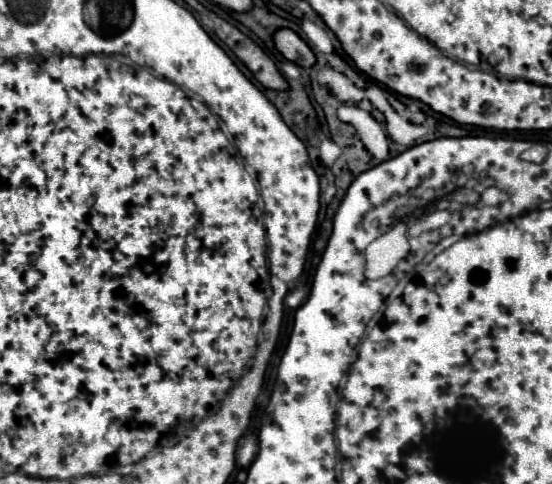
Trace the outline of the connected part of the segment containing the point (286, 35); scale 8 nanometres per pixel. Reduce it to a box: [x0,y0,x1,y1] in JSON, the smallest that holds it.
[273,29,315,69]

